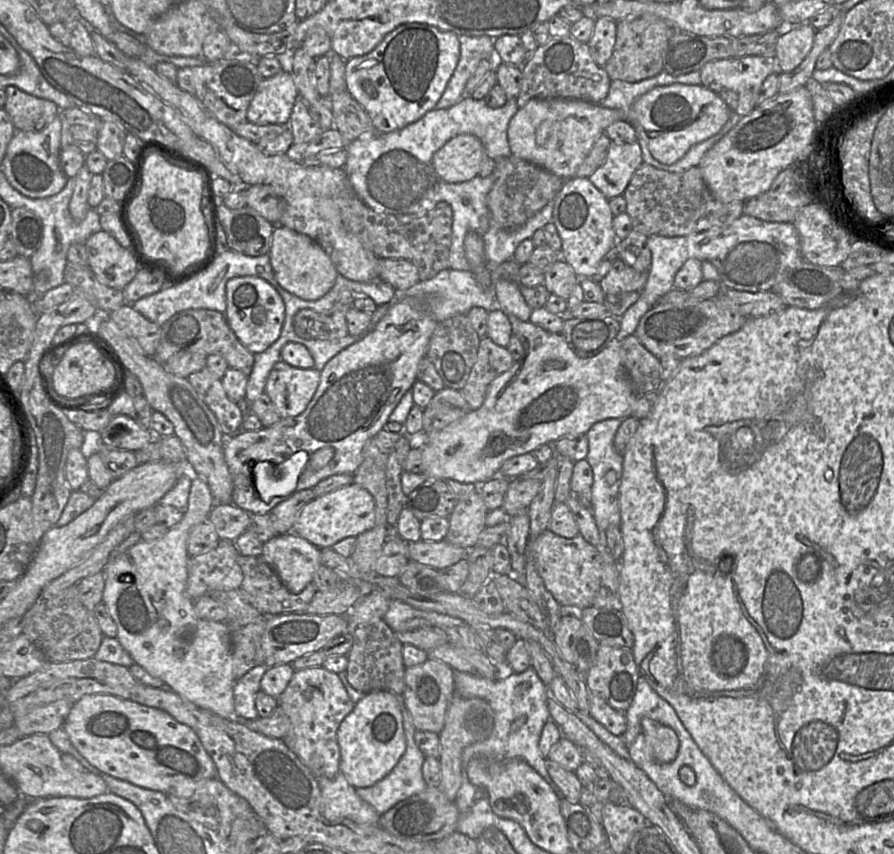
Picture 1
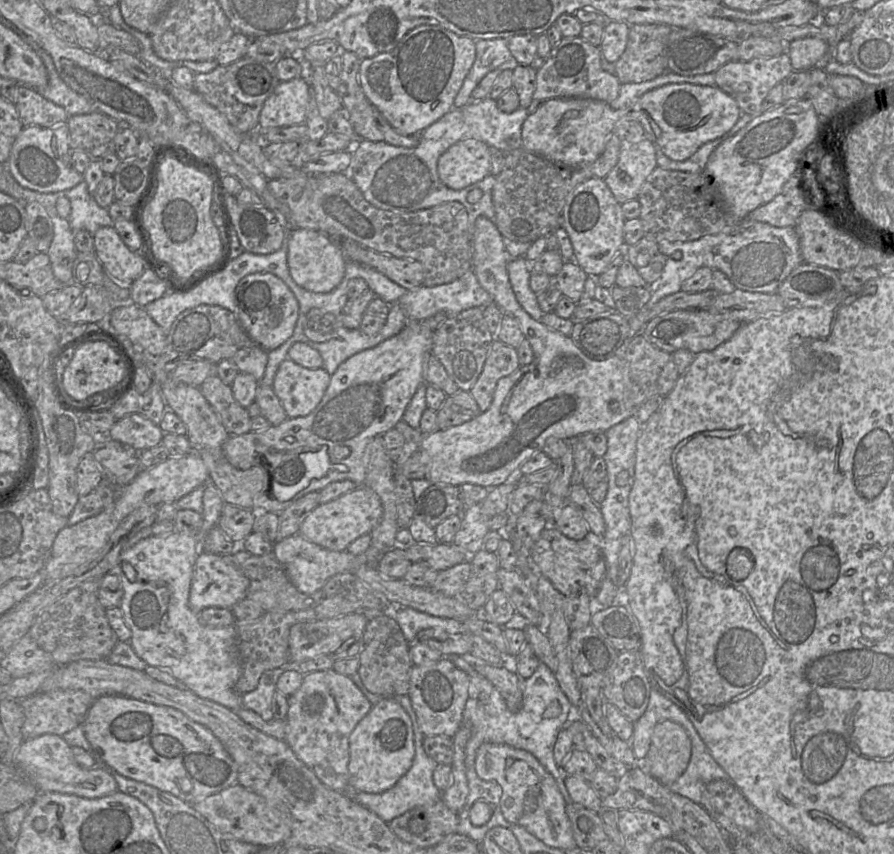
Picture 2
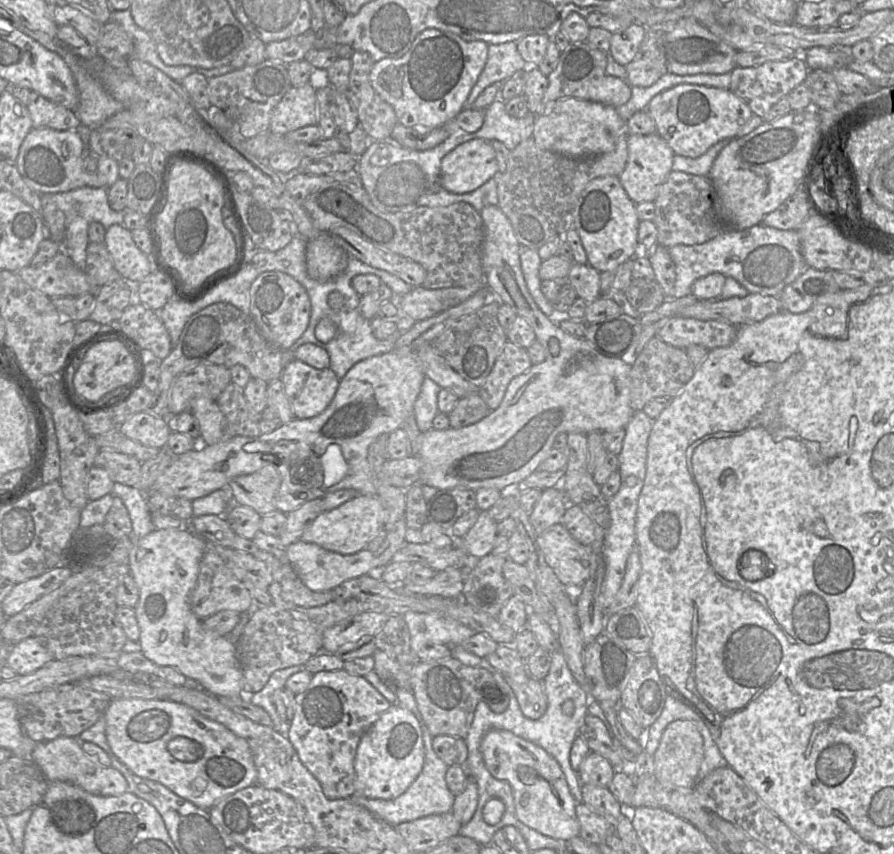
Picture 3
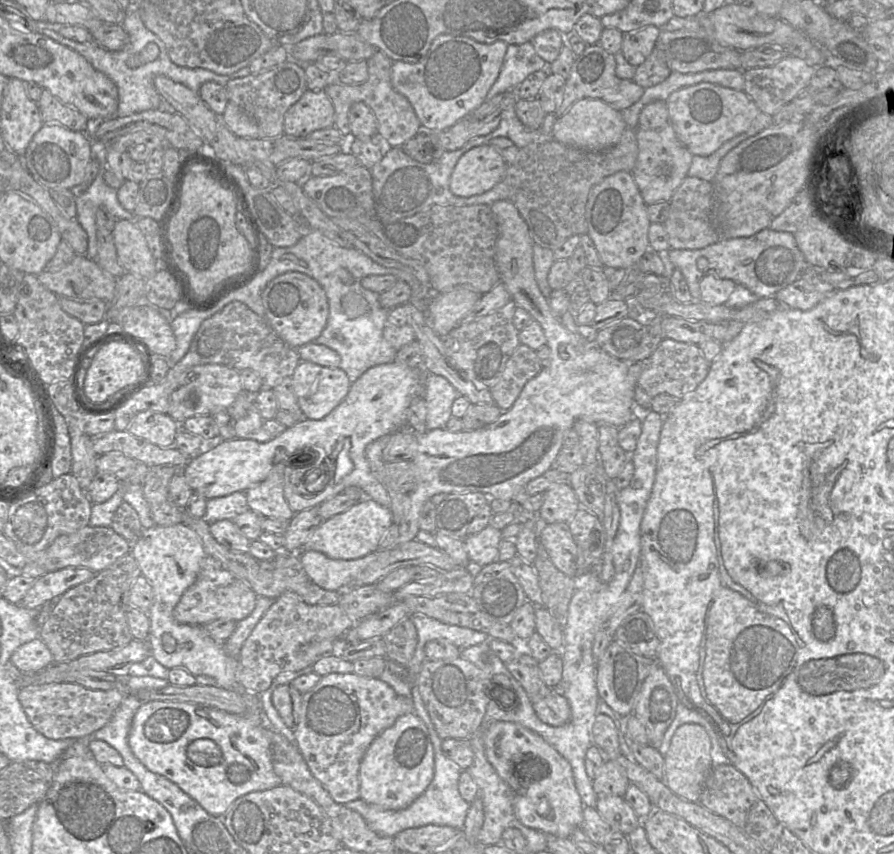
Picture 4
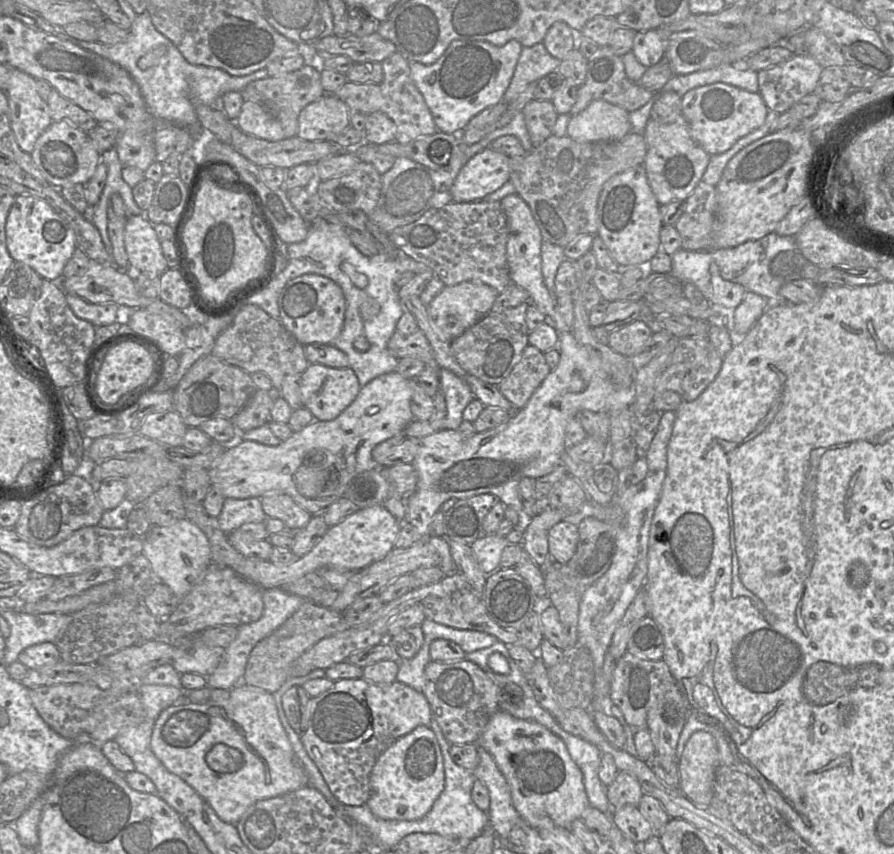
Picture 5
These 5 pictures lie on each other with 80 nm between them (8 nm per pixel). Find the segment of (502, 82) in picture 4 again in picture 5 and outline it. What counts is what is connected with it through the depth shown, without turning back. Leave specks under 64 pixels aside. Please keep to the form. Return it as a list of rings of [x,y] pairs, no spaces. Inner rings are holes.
[[[541,43],[523,47],[514,75],[503,97],[503,102],[510,103],[528,86],[540,78],[556,72],[561,60],[553,57]]]

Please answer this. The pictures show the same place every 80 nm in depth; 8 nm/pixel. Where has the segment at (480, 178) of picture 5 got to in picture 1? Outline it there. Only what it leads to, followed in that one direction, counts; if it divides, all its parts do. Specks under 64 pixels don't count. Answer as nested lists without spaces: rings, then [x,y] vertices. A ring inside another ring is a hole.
[[[461,134],[437,150],[432,162],[442,181],[461,183],[478,176],[485,157],[488,157],[485,147],[477,137]]]

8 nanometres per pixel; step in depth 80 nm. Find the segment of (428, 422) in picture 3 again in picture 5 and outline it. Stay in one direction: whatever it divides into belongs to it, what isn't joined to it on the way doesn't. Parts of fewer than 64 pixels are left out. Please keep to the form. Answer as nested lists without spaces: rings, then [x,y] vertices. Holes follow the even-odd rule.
[[[449,370],[439,373],[440,391],[445,397],[447,413],[443,428],[456,430],[464,421],[463,411],[475,399],[468,384]]]

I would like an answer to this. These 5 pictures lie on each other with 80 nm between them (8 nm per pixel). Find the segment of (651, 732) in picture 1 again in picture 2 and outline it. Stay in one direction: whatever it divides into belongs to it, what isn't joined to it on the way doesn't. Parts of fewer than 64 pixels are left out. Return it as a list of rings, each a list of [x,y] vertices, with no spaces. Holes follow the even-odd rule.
[[[671,721],[655,725],[649,751],[641,764],[662,784],[675,782],[687,769],[691,757],[691,741],[684,728]]]

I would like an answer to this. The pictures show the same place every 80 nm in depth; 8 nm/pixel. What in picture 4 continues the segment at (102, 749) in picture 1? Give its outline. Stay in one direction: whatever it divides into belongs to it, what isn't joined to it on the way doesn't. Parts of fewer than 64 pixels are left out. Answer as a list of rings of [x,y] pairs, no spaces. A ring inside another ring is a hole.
[[[239,692],[248,703],[246,714],[175,701],[141,702],[132,718],[128,744],[138,760],[150,771],[175,783],[213,816],[220,817],[239,797],[250,792],[281,786],[272,765],[268,723],[258,693]],[[197,740],[214,742],[214,750],[202,765],[187,757],[188,745]]]

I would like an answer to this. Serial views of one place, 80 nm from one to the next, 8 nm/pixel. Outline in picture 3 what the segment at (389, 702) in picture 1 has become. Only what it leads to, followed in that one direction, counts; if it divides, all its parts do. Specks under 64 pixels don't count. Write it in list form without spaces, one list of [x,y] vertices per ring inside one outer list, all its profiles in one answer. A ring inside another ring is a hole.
[[[398,702],[392,704],[364,733],[354,759],[354,788],[359,796],[391,800],[403,794],[421,773],[425,758],[422,731],[415,716]]]

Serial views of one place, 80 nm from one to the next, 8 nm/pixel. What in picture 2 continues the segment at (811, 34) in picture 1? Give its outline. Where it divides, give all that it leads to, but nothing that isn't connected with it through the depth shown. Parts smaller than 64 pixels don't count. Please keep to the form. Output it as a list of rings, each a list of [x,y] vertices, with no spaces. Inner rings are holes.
[[[815,37],[794,40],[786,45],[786,53],[794,72],[809,70],[825,56],[828,44]]]

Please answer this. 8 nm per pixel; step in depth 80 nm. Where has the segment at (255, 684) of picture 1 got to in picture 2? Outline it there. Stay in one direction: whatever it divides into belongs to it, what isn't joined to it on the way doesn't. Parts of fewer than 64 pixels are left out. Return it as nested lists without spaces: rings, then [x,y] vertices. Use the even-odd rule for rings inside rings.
[[[286,663],[279,668],[264,672],[258,686],[241,695],[241,707],[252,710],[265,720],[275,719],[271,709],[272,698],[276,692],[279,677],[285,671],[299,671],[299,663]]]

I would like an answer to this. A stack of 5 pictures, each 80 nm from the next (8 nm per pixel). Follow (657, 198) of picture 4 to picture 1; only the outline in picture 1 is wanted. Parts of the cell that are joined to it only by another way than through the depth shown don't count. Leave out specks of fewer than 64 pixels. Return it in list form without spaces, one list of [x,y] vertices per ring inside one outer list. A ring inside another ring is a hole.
[[[611,143],[604,164],[589,180],[608,198],[622,196],[636,169],[643,164],[640,144]]]

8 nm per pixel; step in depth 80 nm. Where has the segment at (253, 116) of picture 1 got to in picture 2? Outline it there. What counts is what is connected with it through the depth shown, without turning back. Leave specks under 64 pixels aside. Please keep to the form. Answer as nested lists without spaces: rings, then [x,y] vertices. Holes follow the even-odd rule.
[[[303,78],[280,82],[266,99],[259,115],[259,126],[264,128],[304,124],[311,89]]]

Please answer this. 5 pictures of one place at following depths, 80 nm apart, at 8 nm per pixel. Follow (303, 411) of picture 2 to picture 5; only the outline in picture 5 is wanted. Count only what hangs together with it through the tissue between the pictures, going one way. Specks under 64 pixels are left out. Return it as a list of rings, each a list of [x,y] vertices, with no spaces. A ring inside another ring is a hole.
[[[310,364],[301,374],[302,406],[307,408],[316,420],[330,421],[338,417],[357,397],[361,384],[350,368],[332,368],[322,364]]]

